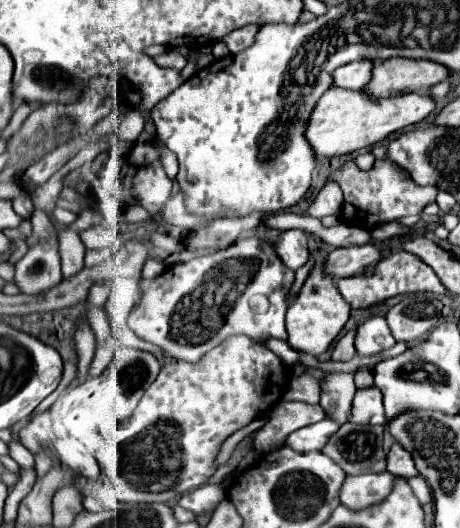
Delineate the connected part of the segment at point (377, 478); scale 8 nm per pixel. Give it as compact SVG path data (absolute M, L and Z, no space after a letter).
M390 472L348 476L344 480L344 488L340 490L340 502L352 510L378 504L392 492L394 482L396 476Z

